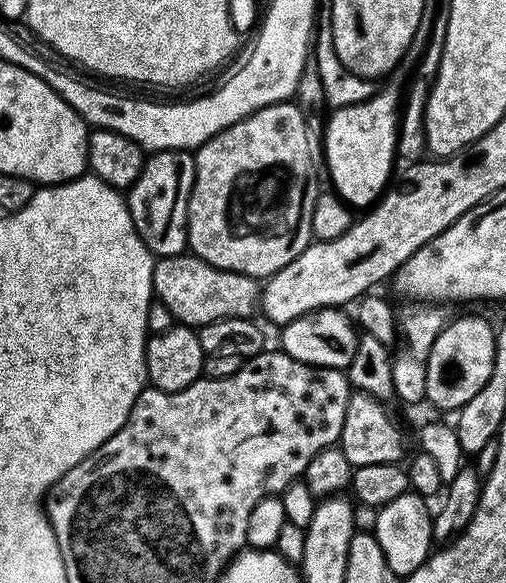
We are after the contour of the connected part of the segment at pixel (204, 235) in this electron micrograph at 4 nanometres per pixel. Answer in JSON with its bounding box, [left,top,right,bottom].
[188,100,318,279]

